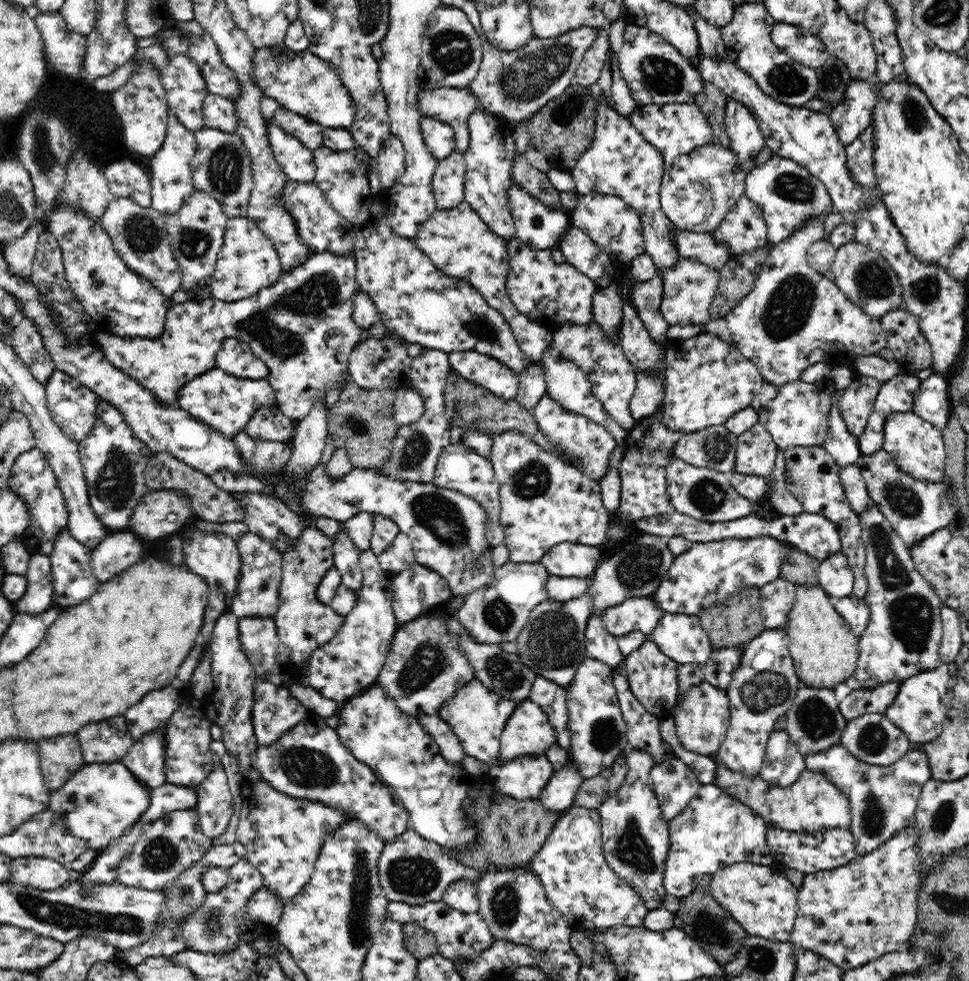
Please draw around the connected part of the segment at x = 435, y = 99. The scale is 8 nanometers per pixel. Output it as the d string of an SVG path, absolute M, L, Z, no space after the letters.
M467 87L421 89L417 105L424 117L434 118L452 125L454 134L459 141L455 150L462 153L468 150L468 144L470 144L468 117L480 109L480 106L478 99Z

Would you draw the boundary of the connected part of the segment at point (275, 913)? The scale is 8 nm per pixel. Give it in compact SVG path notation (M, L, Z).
M263 885L262 888L256 889L247 902L247 911L254 921L275 927L281 919L282 906L281 900Z

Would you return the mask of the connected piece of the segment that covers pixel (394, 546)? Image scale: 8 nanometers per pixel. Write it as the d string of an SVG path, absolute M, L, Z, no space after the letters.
M400 532L388 548L376 556L380 566L394 575L407 569L415 562L414 549L408 535Z

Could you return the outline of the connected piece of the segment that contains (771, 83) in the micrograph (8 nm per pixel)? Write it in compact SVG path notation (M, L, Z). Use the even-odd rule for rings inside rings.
M748 3L736 5L734 8L734 16L730 20L730 24L721 28L720 33L724 39L724 45L729 54L729 61L733 62L740 70L743 70L748 76L751 76L756 84L764 91L764 93L771 96L772 99L788 104L793 107L802 107L812 111L830 111L834 106L842 103L842 96L844 90L848 86L848 82L853 80L851 72L847 66L835 56L830 56L828 62L823 67L813 69L794 61L794 59L785 55L782 49L778 48L772 42L772 30L777 24L776 19L768 13L766 5L763 3Z

